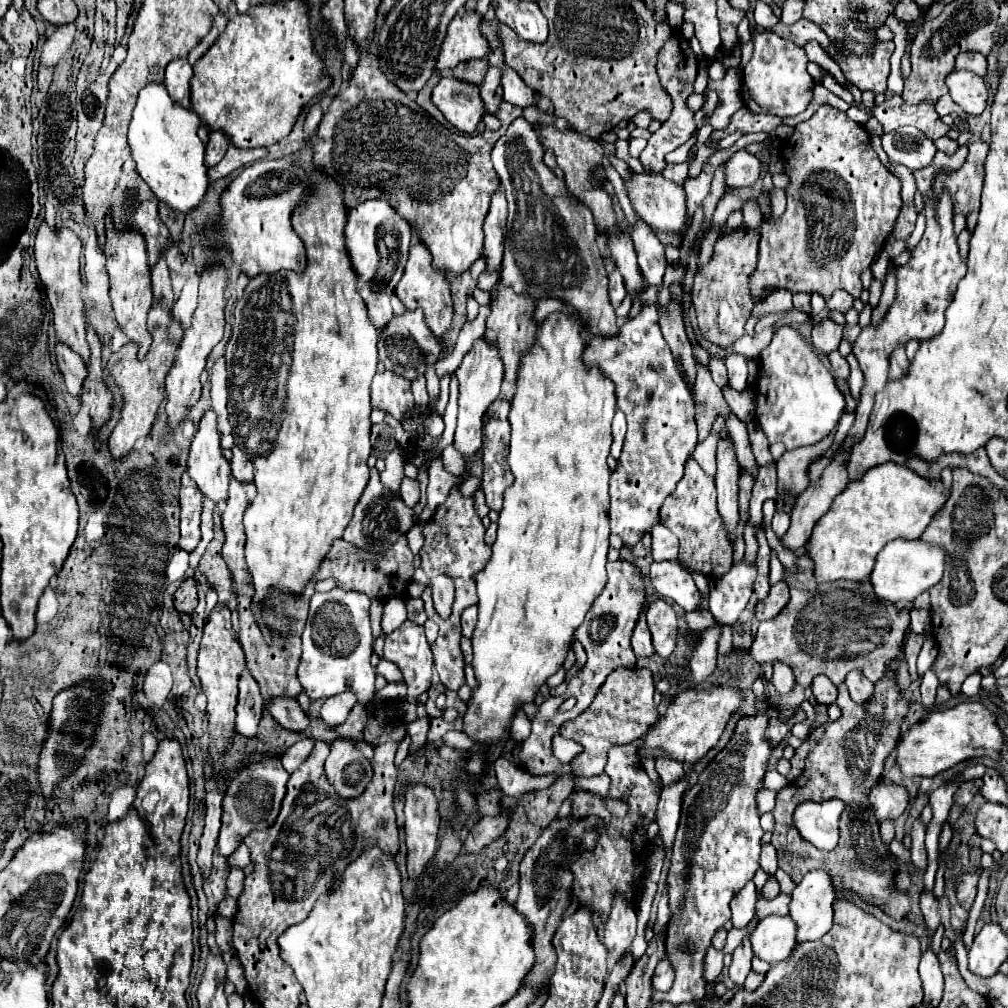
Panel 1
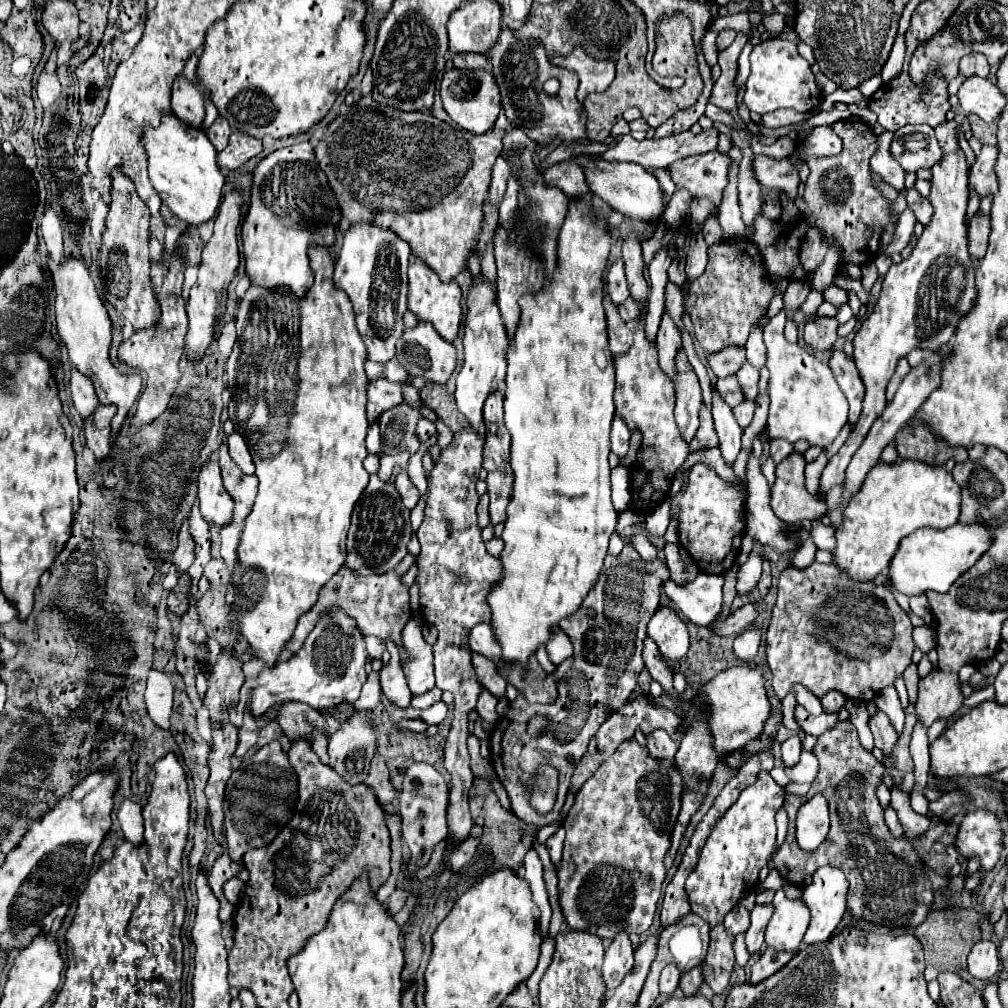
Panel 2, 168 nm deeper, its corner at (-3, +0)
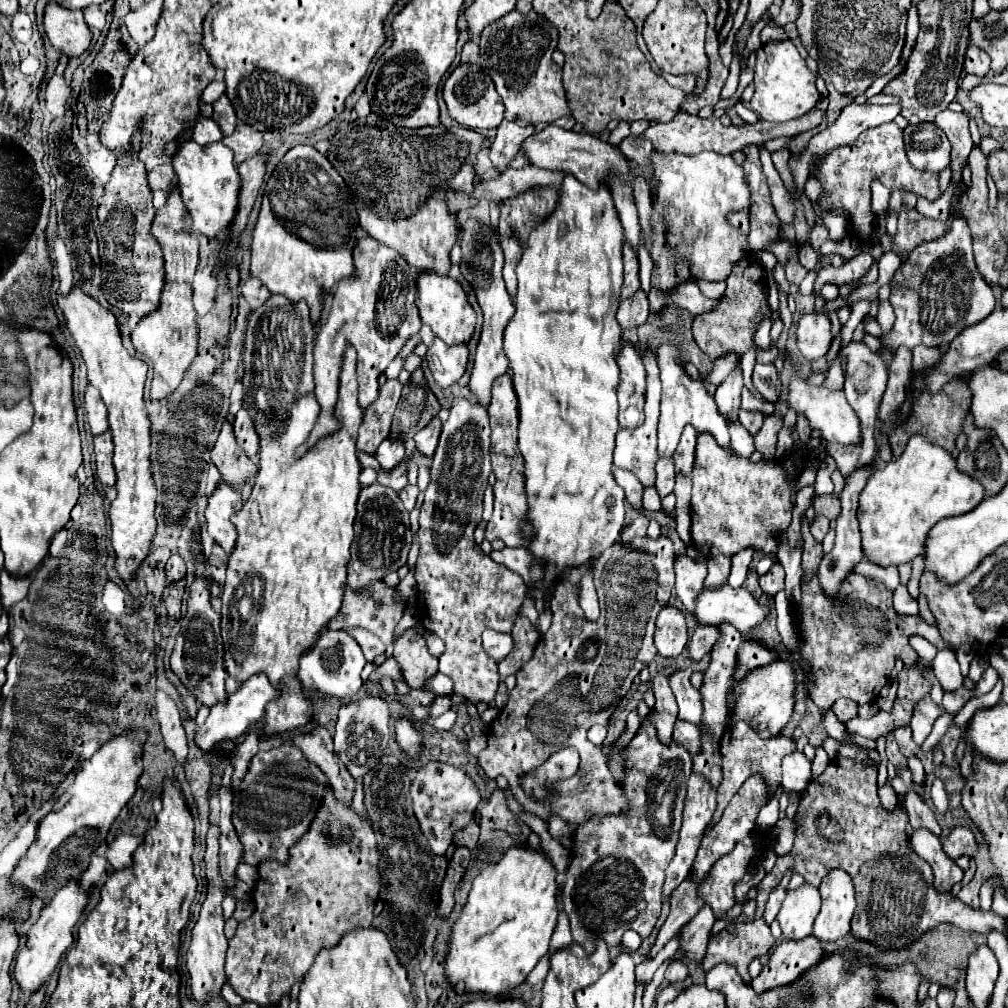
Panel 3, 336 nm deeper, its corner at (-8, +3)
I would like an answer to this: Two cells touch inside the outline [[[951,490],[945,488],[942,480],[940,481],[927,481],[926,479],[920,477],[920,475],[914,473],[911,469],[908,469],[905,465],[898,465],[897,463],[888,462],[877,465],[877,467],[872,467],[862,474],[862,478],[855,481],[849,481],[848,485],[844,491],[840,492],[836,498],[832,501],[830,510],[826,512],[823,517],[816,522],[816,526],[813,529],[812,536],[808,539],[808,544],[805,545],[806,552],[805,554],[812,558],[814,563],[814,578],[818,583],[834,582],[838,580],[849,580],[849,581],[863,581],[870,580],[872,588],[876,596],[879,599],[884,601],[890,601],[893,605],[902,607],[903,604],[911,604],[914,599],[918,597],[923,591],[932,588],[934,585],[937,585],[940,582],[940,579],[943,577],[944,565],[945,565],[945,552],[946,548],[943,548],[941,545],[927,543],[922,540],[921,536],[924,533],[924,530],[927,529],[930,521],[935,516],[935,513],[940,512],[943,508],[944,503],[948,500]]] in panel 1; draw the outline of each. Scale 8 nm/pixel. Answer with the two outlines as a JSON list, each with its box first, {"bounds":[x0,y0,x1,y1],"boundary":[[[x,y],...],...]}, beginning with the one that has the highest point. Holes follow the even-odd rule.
[{"bounds":[805,462,951,583],"boundary":[[[888,462],[877,465],[877,467],[872,467],[866,471],[866,473],[862,474],[862,478],[857,479],[855,481],[849,481],[848,485],[844,491],[840,492],[836,498],[832,501],[832,505],[830,510],[826,512],[823,517],[816,522],[816,526],[813,529],[812,536],[808,539],[808,544],[805,545],[806,552],[805,554],[812,558],[814,563],[814,578],[816,578],[816,582],[818,583],[826,583],[826,582],[834,582],[838,580],[849,580],[849,581],[863,581],[869,578],[869,575],[874,567],[874,562],[876,560],[876,556],[878,552],[884,548],[884,545],[887,545],[889,541],[893,541],[893,539],[906,539],[906,540],[914,540],[921,538],[924,530],[927,529],[930,521],[935,516],[935,513],[940,512],[943,508],[944,503],[948,500],[948,496],[950,495],[951,490],[949,488],[945,488],[942,480],[940,481],[927,481],[926,479],[920,477],[920,475],[914,473],[911,469],[908,469],[905,465],[898,465],[897,463]]]},{"bounds":[868,538,946,605],"boundary":[[[922,538],[914,540],[893,539],[884,545],[874,562],[868,580],[876,596],[893,605],[911,604],[923,591],[932,588],[943,577],[946,548],[927,543]]]}]

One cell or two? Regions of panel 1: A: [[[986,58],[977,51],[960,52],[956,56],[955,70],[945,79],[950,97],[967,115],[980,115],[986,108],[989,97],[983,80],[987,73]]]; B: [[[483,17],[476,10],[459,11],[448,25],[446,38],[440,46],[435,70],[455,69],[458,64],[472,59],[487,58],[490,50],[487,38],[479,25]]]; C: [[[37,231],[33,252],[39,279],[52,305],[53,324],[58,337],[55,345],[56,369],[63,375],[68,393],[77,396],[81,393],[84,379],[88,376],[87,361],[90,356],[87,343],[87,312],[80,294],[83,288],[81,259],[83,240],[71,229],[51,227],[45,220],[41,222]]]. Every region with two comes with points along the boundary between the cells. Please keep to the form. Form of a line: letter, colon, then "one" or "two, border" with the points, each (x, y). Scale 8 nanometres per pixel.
A: two, border (955, 70), (972, 70), (982, 78)
B: one
C: two, border (58, 340), (66, 343), (86, 362)

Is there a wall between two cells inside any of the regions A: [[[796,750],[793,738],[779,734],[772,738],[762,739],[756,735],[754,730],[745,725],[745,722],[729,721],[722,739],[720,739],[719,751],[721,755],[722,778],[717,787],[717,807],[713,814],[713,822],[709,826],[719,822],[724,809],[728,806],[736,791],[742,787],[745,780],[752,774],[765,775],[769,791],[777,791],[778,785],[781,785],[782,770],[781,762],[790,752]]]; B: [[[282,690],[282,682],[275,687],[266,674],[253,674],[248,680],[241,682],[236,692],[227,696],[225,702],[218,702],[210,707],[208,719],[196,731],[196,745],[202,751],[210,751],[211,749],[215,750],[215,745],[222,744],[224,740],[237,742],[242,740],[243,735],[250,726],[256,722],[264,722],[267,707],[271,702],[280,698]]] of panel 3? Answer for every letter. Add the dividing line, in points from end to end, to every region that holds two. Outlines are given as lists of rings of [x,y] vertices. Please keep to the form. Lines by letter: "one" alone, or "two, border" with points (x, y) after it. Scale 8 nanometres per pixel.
A: one
B: one

